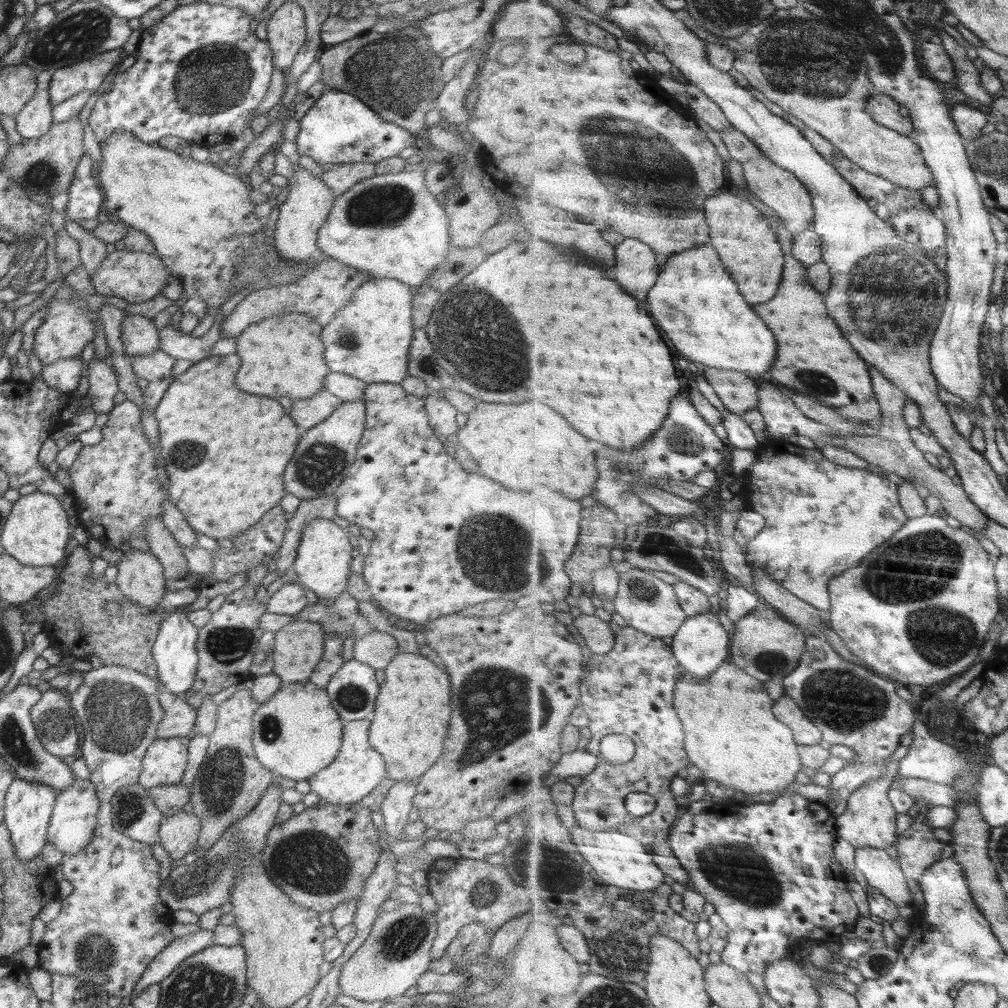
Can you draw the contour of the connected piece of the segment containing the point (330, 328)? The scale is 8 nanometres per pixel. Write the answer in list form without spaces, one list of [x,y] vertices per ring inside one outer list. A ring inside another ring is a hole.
[[[374,278],[362,284],[350,297],[346,306],[336,312],[326,326],[322,327],[320,338],[324,342],[324,360],[332,372],[349,374],[361,381],[372,383],[401,384],[408,376],[408,349],[413,339],[412,290],[394,278]]]

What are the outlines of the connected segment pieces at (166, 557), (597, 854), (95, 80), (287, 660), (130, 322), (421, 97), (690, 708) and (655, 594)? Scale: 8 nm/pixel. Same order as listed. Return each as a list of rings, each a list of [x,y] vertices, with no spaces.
[[[152,517],[146,524],[149,551],[162,563],[166,579],[184,579],[189,570],[186,557],[172,533],[158,517]]]
[[[578,824],[573,830],[573,841],[606,884],[637,891],[656,890],[666,885],[667,874],[655,861],[655,854],[640,839],[621,830],[596,832]]]
[[[122,49],[109,50],[91,59],[53,71],[48,88],[50,102],[54,106],[83,90],[92,93],[97,91],[106,75],[112,72],[112,68],[122,62],[123,56]]]
[[[296,620],[276,632],[273,673],[282,682],[306,682],[324,656],[326,636],[320,624]]]
[[[126,315],[121,322],[121,343],[128,356],[144,356],[159,349],[159,331],[149,319],[140,315]]]
[[[414,23],[386,33],[361,33],[346,42],[332,45],[332,48],[322,49],[317,61],[322,64],[320,80],[327,87],[360,98],[386,122],[421,137],[427,129],[424,116],[436,108],[435,98],[446,84],[440,80],[443,59],[429,45],[423,30]]]
[[[726,661],[716,674],[706,680],[696,680],[694,674],[686,671],[676,688],[675,707],[687,731],[688,755],[691,762],[704,772],[705,782],[715,780],[735,788],[742,801],[752,794],[785,790],[792,782],[796,782],[798,772],[805,767],[800,744],[796,740],[795,730],[774,714],[776,703],[762,680],[748,674],[732,661]]]
[[[632,568],[621,573],[621,587],[614,602],[616,612],[624,617],[629,626],[654,637],[676,637],[690,616],[680,602],[676,587],[654,576],[652,570]]]

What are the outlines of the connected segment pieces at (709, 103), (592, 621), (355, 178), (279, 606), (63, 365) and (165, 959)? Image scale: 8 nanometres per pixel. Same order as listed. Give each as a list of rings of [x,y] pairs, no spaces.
[[[688,84],[686,96],[691,108],[697,113],[697,118],[705,120],[714,130],[721,133],[734,127],[720,103],[710,98],[697,84]]]
[[[572,614],[572,620],[593,653],[608,654],[617,644],[617,636],[608,622],[596,615]]]
[[[340,163],[332,170],[326,170],[321,180],[328,186],[335,196],[348,192],[354,184],[361,182],[364,178],[376,176],[376,166],[371,163]]]
[[[297,582],[278,583],[272,588],[271,597],[266,602],[266,612],[298,615],[302,609],[306,608],[306,602],[308,602],[308,598],[300,584]]]
[[[82,357],[60,359],[52,364],[43,365],[42,378],[54,390],[68,392],[76,390],[85,367]]]
[[[199,929],[198,932],[174,938],[160,954],[156,955],[156,958],[152,959],[150,964],[147,964],[146,970],[133,988],[131,996],[126,999],[126,1003],[138,996],[144,987],[162,982],[181,962],[184,962],[185,957],[192,956],[212,944],[213,930]]]

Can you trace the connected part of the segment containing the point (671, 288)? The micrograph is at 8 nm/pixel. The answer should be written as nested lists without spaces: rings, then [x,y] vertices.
[[[712,244],[686,250],[663,260],[658,284],[651,290],[648,302],[652,304],[652,314],[662,322],[662,328],[670,334],[676,346],[684,356],[696,360],[694,364],[701,368],[713,366],[747,372],[750,376],[769,377],[764,374],[772,368],[778,358],[778,338],[774,330],[756,314],[756,310],[746,302],[740,292],[738,282],[730,276],[724,262],[720,260],[718,250]]]

